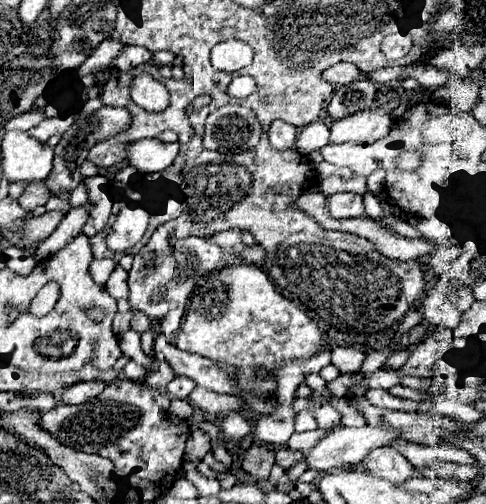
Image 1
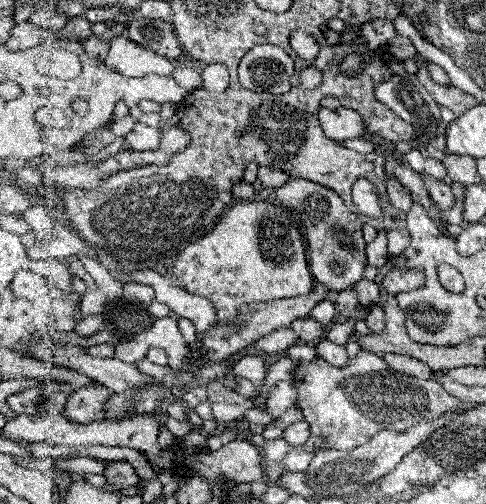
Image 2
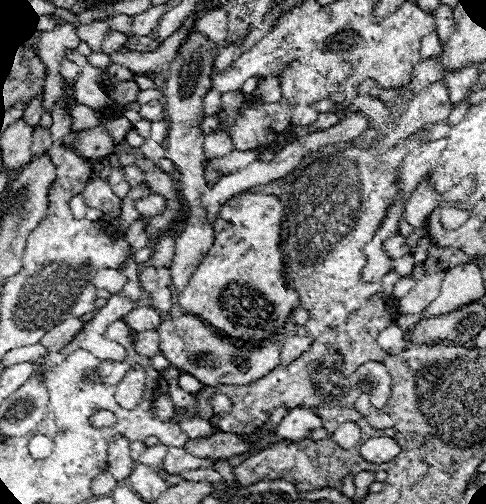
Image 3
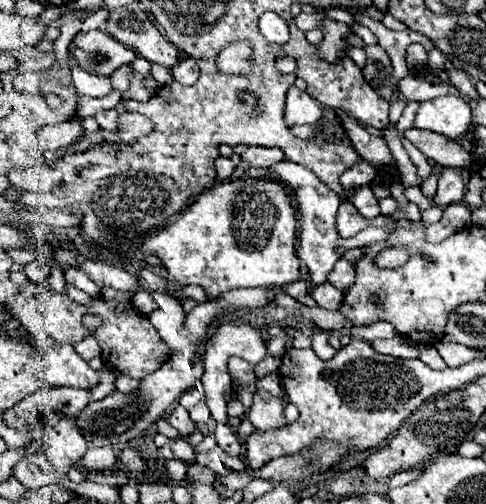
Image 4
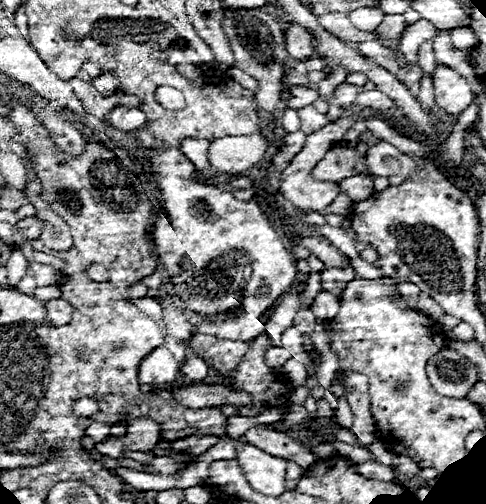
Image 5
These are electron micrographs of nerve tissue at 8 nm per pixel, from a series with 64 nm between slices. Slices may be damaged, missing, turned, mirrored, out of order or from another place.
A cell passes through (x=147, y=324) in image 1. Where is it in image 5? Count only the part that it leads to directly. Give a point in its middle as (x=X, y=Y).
(x=335, y=279)

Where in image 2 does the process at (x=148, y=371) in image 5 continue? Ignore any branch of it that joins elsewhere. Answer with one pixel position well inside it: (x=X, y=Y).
(x=339, y=124)

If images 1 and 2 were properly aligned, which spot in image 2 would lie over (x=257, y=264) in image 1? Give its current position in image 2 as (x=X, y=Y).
(x=236, y=205)

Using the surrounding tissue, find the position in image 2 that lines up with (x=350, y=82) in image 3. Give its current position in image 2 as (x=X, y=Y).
(x=36, y=272)

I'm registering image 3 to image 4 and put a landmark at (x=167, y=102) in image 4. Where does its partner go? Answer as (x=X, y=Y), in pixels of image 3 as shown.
(x=381, y=304)

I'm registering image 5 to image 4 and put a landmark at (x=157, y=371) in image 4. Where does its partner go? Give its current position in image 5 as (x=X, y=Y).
(x=253, y=111)

